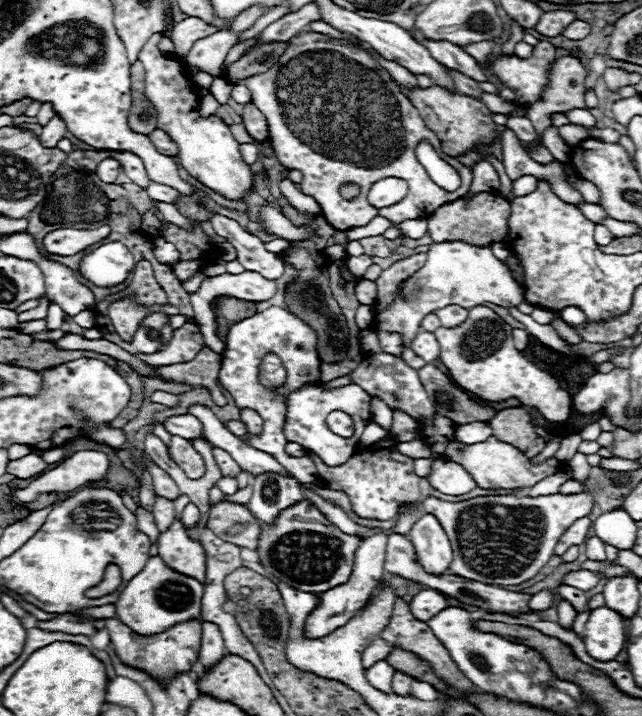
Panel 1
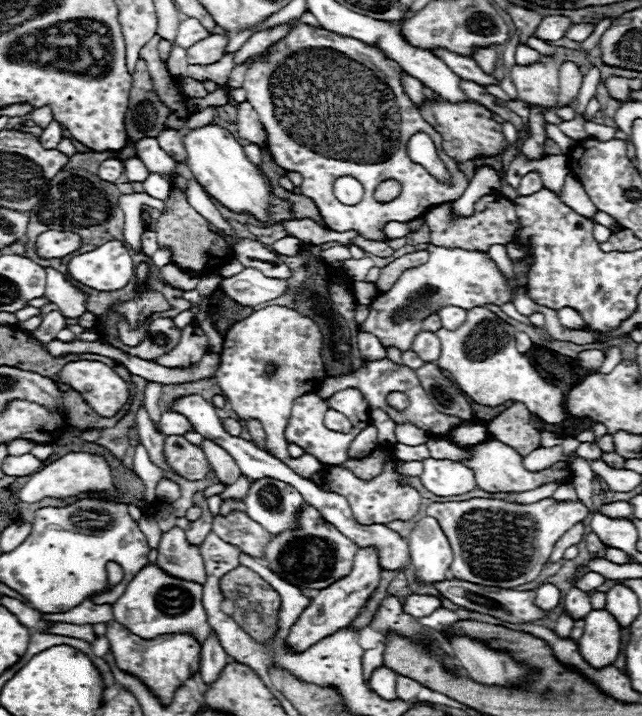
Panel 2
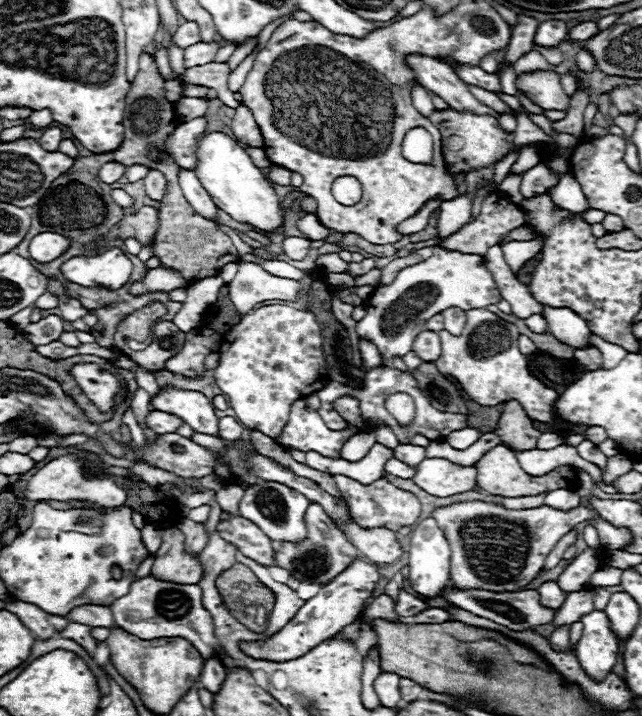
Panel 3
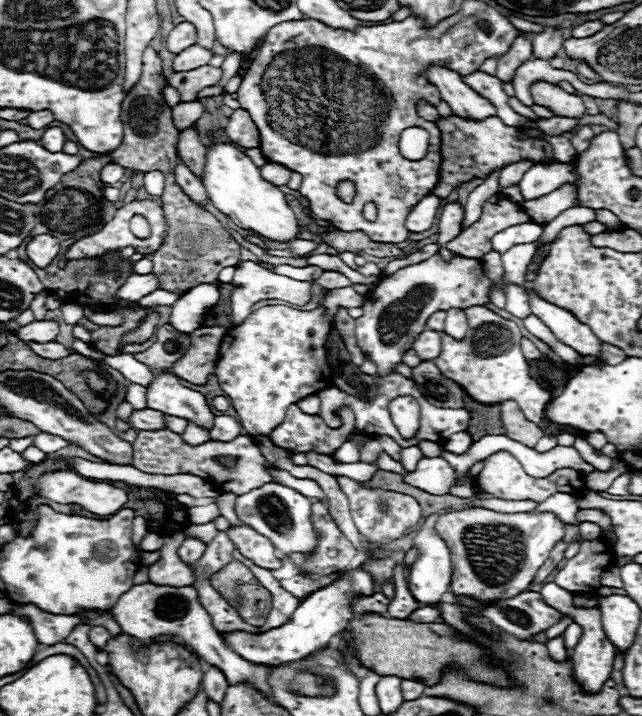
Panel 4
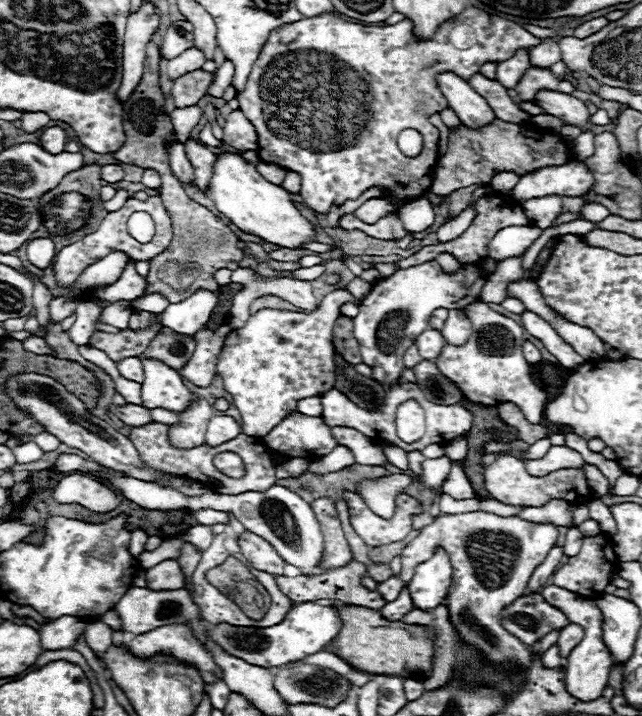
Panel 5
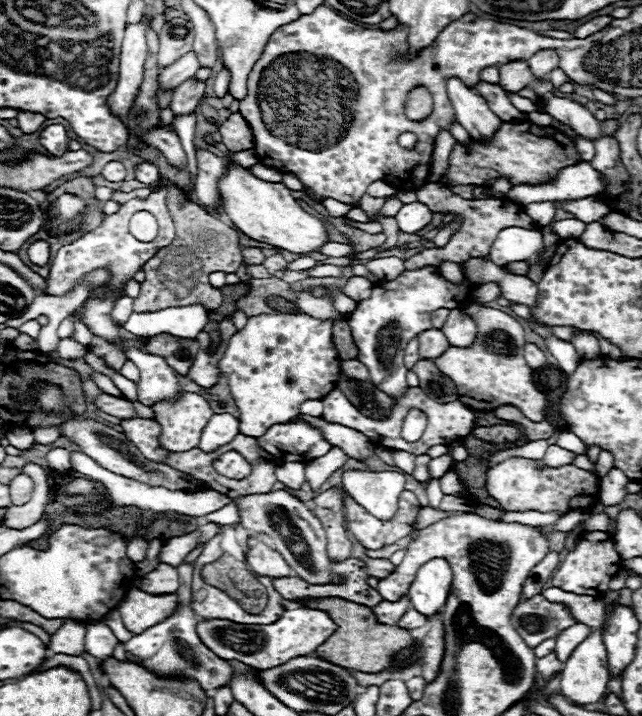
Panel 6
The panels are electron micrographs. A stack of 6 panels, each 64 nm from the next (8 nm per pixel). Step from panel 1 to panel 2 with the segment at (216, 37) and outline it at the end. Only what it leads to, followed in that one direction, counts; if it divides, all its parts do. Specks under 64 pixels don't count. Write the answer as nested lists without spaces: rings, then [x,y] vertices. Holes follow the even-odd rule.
[[[214,34],[214,36],[208,36],[208,38],[196,42],[194,46],[190,46],[186,50],[188,52],[188,64],[206,66],[206,64],[218,62],[224,54],[226,44],[228,44],[228,38],[224,34]]]

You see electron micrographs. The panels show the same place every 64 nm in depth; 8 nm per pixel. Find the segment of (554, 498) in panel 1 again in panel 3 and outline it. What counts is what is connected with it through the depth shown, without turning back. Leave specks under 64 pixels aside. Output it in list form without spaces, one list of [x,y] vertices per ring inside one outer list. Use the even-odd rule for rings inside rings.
[[[462,502],[446,508],[438,508],[434,514],[440,530],[444,532],[450,550],[452,550],[452,586],[460,590],[490,590],[490,592],[518,592],[530,584],[544,566],[546,556],[556,546],[556,542],[570,532],[578,522],[592,520],[592,512],[584,506],[578,506],[570,512],[560,512],[548,506],[530,508],[530,510],[506,510],[488,502]]]

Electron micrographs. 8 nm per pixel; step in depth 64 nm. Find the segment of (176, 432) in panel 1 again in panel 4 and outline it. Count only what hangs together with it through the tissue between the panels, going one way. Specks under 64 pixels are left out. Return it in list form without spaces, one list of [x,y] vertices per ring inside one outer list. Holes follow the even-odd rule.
[[[152,408],[132,410],[130,424],[132,424],[136,430],[144,430],[144,428],[164,428],[164,422],[162,422],[162,412],[152,410]]]

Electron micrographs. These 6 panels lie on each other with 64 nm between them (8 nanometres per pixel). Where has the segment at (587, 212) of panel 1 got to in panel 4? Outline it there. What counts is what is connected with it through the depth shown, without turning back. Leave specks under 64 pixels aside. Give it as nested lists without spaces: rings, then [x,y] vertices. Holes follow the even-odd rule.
[[[562,186],[560,190],[554,190],[552,194],[550,194],[550,206],[546,206],[544,210],[542,210],[542,214],[540,216],[536,216],[532,222],[534,224],[540,224],[540,226],[546,226],[548,222],[552,222],[560,212],[564,212],[564,210],[568,210],[568,208],[572,208],[574,206],[574,202],[578,202],[578,194],[576,194],[578,190],[576,188],[572,188],[572,186]]]

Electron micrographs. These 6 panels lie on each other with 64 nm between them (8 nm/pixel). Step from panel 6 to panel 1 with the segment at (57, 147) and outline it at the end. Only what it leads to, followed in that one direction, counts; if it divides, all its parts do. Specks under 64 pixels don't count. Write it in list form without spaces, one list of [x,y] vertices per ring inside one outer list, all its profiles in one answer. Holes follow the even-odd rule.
[[[54,116],[54,118],[44,126],[44,130],[42,130],[42,134],[40,134],[40,142],[44,144],[44,148],[56,148],[58,140],[62,140],[64,134],[66,134],[66,124],[64,124],[58,116]]]

